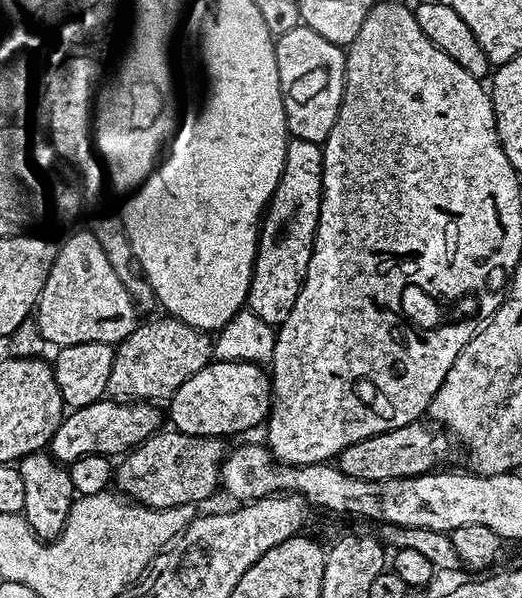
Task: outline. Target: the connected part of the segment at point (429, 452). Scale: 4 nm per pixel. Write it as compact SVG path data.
M428 422L408 423L399 429L391 429L387 433L379 433L375 437L367 437L363 441L355 441L355 445L347 445L335 460L335 466L347 477L363 477L363 481L387 481L399 477L415 477L427 475L445 459L445 450L449 443L444 434L436 435Z

